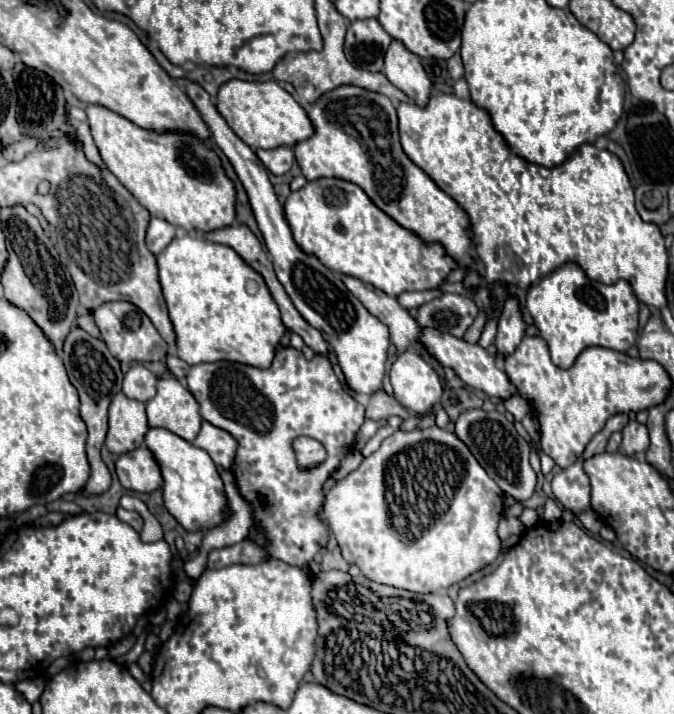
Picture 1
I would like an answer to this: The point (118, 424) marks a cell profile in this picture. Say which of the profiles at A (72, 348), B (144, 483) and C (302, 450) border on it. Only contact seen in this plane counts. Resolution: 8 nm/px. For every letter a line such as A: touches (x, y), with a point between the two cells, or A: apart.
A: touches (107, 418)
B: touches (129, 451)
C: apart

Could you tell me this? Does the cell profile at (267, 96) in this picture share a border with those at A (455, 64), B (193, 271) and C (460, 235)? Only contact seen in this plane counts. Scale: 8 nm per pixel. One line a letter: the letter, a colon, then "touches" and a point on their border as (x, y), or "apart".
A: apart
B: apart
C: touches (312, 125)

